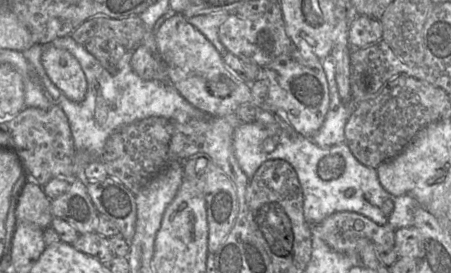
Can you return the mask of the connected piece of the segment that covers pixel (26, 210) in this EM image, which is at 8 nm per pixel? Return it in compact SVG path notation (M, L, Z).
M33 179L25 183L16 207L18 222L29 222L45 229L51 226L53 214L51 200L43 191L43 187Z

